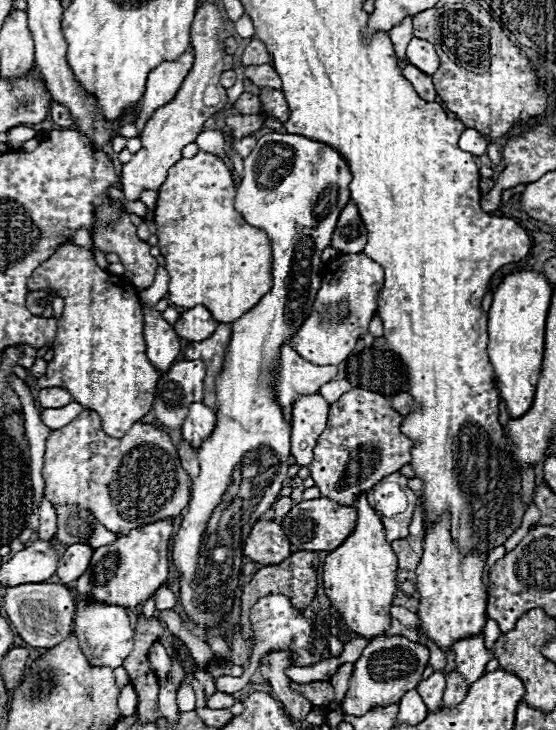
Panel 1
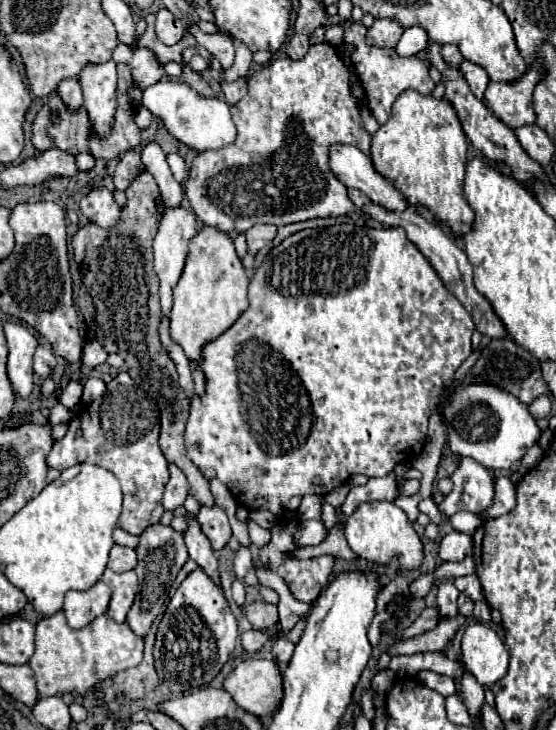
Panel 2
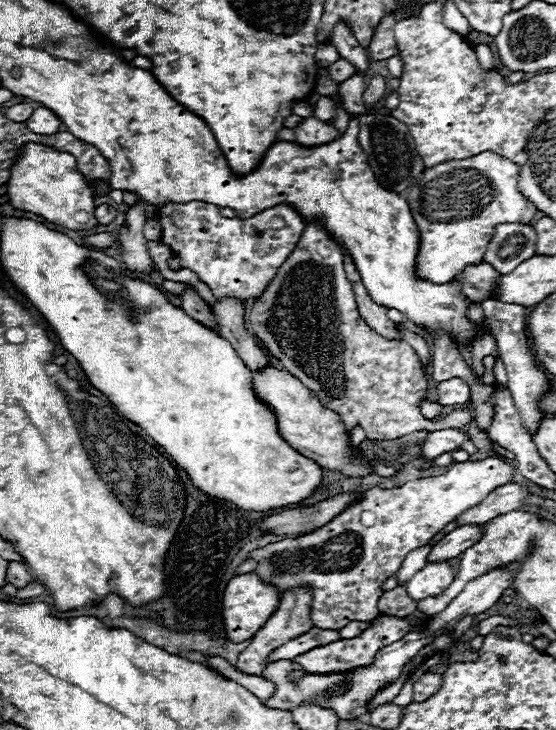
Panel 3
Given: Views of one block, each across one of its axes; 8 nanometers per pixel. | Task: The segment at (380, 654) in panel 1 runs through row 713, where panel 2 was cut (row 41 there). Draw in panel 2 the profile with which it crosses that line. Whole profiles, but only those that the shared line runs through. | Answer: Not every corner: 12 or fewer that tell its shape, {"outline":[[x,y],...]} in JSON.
{"outline":[[340,24],[368,108],[384,124],[400,92],[430,94],[434,82],[418,56],[366,42],[368,28]]}

